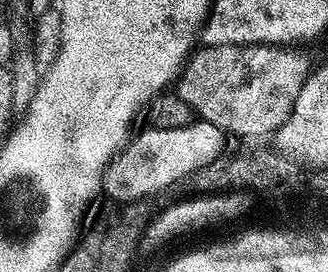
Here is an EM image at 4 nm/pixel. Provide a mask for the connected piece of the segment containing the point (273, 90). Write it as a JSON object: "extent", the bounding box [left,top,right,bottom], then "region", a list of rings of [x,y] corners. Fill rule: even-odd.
{"extent":[177,45,309,137],"region":[[[248,45],[246,47],[200,46],[187,60],[182,75],[177,80],[177,92],[190,105],[200,120],[212,122],[224,133],[233,135],[254,135],[261,137],[270,127],[276,127],[285,115],[292,95],[295,95],[299,82],[308,74],[309,67],[299,60],[295,49],[283,45]]]}

